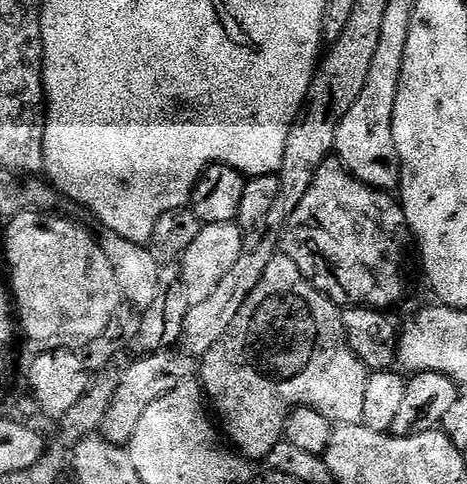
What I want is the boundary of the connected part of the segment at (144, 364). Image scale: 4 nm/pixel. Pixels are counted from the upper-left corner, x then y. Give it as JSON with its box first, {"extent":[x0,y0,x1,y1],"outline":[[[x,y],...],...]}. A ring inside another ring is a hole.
{"extent":[100,346,198,446],"outline":[[[166,346],[157,352],[142,355],[137,358],[141,360],[135,361],[126,370],[124,376],[122,374],[115,398],[111,400],[111,406],[107,410],[107,418],[103,418],[101,423],[100,435],[106,443],[127,446],[131,442],[131,438],[135,438],[135,429],[151,405],[154,402],[159,402],[159,398],[171,394],[171,390],[183,386],[183,382],[192,380],[198,375],[198,361],[188,352],[174,348]]]}

